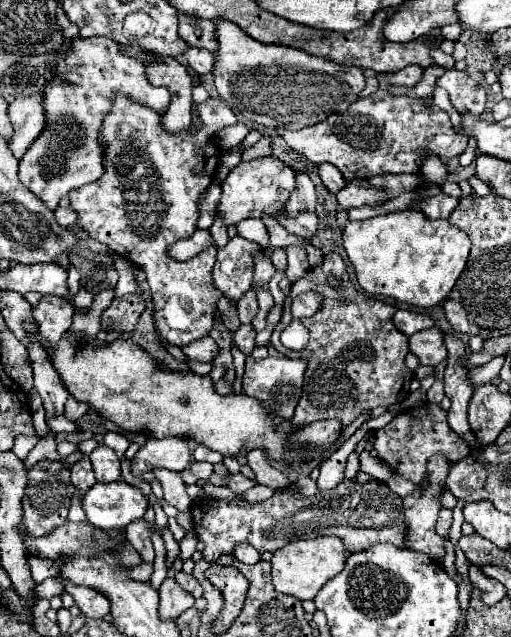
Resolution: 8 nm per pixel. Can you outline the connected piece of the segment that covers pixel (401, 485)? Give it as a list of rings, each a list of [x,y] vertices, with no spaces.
[[[392,474],[392,478],[386,482],[400,498],[404,498],[404,496],[408,496],[408,494],[412,494],[412,490],[418,490],[418,486],[416,484],[412,484],[410,480],[406,480],[406,478],[402,478],[400,474]]]

